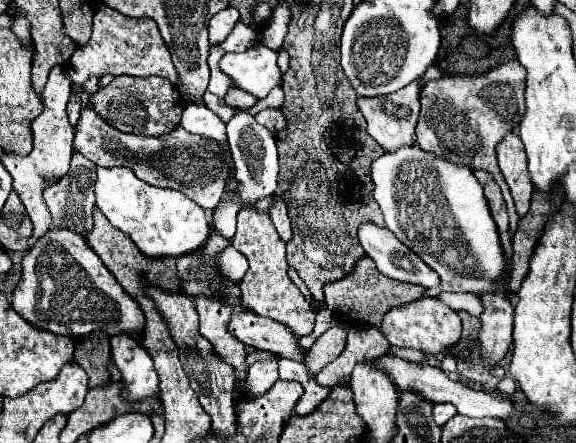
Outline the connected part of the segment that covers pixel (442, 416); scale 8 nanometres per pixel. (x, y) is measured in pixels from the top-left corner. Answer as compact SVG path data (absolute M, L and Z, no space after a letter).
M443 403L443 405L435 405L433 407L433 419L435 419L435 423L441 427L441 425L445 425L453 415L457 413L457 409L453 407L453 405L449 405L449 403Z

